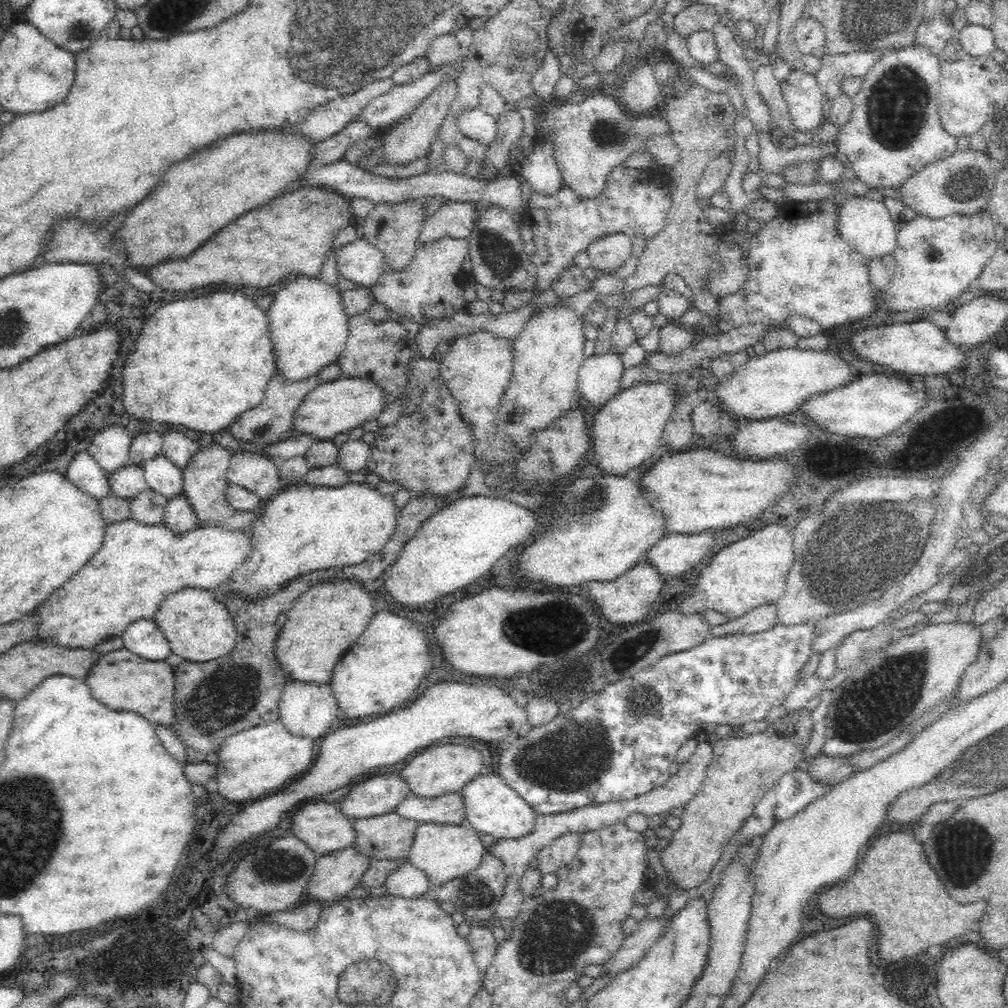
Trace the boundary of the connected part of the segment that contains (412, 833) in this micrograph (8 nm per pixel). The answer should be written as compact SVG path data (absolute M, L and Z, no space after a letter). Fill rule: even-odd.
M398 809L380 816L356 819L358 835L354 846L372 855L372 858L408 855L420 824L414 818L403 816Z

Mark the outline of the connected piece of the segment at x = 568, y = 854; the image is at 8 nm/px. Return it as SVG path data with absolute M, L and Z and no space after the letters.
M568 832L538 851L536 857L543 872L545 874L556 873L559 868L567 867L580 852L584 836L584 833Z

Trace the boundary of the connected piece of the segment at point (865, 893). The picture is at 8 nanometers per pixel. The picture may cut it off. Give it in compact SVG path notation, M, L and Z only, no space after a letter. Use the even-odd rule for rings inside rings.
M915 829L892 832L878 837L866 850L862 862L838 886L818 891L818 904L828 916L850 916L862 912L878 920L880 956L896 962L904 956L914 956L928 946L948 942L972 928L981 919L984 899L976 904L958 904L942 886L938 874L928 862L924 842L915 838ZM860 888L860 890L858 890Z

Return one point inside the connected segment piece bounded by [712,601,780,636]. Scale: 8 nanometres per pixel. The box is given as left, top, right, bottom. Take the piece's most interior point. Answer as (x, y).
(763, 617)

